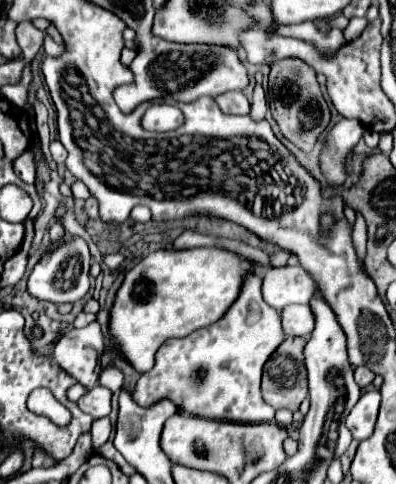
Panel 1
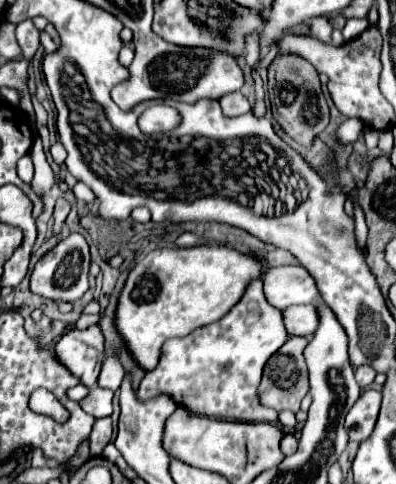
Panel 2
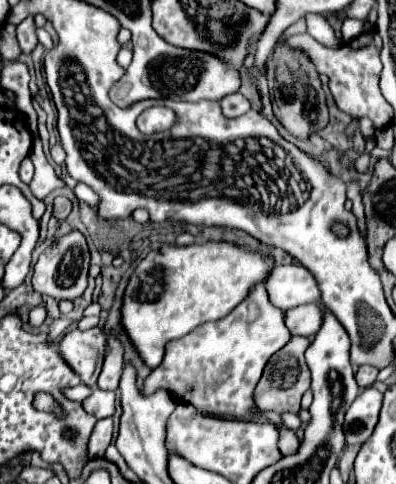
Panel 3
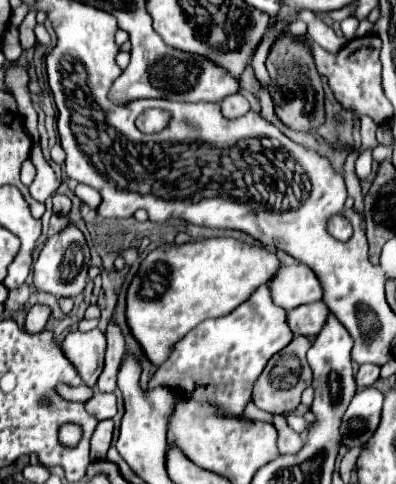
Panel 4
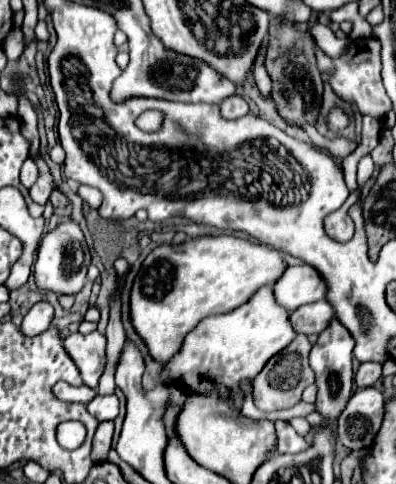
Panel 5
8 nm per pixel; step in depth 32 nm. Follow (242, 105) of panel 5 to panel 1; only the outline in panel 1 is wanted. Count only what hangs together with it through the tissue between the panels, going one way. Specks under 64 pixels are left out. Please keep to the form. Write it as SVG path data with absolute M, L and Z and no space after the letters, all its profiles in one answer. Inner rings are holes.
M226 92L214 98L216 104L220 106L222 112L226 114L248 114L250 112L250 102L242 92Z

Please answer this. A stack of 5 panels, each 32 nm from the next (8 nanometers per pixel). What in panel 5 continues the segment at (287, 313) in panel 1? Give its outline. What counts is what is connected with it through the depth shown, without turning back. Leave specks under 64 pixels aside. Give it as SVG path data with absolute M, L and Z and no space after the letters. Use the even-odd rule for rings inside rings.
M326 300L306 304L304 308L298 308L296 312L290 314L292 328L296 328L296 334L320 334L332 318L332 306Z

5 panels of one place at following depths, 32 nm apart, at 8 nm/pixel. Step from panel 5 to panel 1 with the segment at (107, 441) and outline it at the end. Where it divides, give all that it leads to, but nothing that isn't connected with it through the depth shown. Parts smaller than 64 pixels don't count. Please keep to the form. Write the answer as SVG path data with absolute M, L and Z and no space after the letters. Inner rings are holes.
M110 418L94 420L94 422L92 422L92 430L90 430L90 434L92 434L92 446L94 446L94 448L96 448L98 444L102 446L102 444L110 438L110 430L112 430Z

